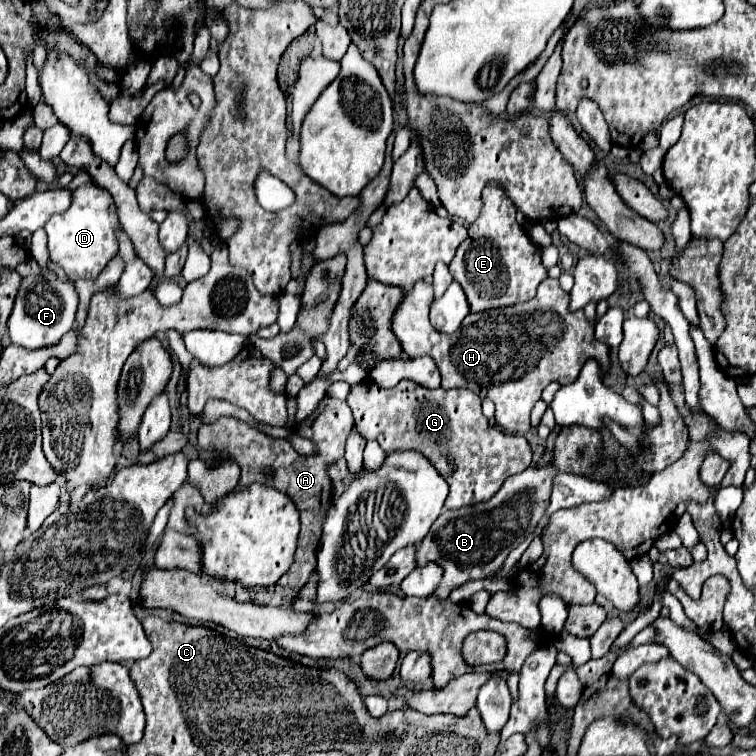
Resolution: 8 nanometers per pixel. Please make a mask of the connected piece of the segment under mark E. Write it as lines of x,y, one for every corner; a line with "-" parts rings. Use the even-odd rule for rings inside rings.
489,184
483,190
481,216
469,226
467,240
457,248
457,254
449,264
453,278
467,294
471,312
527,302
535,296
537,286
547,278
541,248
533,244
525,228
519,226
515,212
515,204
503,194
503,190

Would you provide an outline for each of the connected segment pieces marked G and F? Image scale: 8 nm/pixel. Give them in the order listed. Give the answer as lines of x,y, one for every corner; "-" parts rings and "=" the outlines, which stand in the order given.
401,380
395,388
381,388
375,382
361,382
351,388
347,404
355,416
355,428
365,440
377,440
385,452
395,450
417,450
439,470
449,484
449,496
445,500
447,510
475,506
479,500
489,500
497,488
501,488
507,476
523,472
531,464
531,448
525,436
507,434
499,428
491,428
481,412
481,400
471,390
443,390
423,388
411,380
=
43,272
39,276
23,278
11,318
9,318
9,336
13,344
23,348
41,348
59,342
59,338
73,328
77,312
77,292
71,282
61,282
55,272

